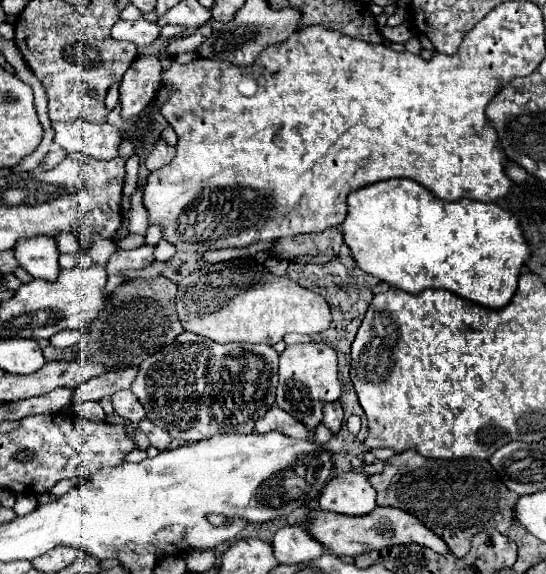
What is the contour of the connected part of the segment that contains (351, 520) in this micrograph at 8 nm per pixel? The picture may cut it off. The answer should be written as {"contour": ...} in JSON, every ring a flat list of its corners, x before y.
{"contour":[[374,508,368,516,336,516,332,512,310,512,308,514,308,530,316,534,318,542,328,548,336,556,358,556,370,550,382,550,396,544,420,544,434,550,440,556,446,556,450,548,440,536,436,536,430,528,426,528,416,516,396,510,396,508]]}

